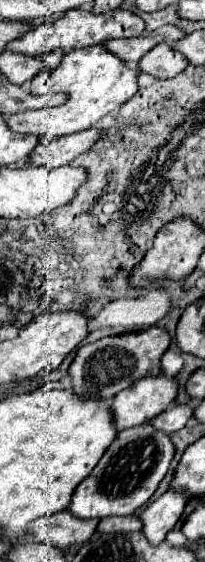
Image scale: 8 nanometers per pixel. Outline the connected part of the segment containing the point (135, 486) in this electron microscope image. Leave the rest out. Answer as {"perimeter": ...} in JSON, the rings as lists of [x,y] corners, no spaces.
{"perimeter":[[[151,421],[125,429],[117,435],[113,445],[105,451],[101,461],[95,465],[93,473],[83,479],[69,505],[71,513],[83,519],[109,517],[109,515],[129,515],[143,507],[151,495],[157,491],[161,479],[165,477],[171,459],[175,455],[175,445],[165,431],[153,427]]]}

